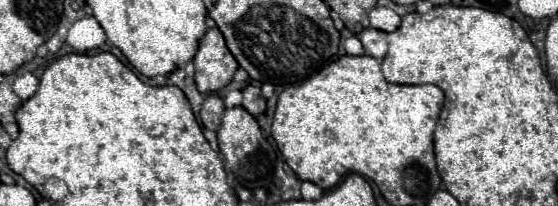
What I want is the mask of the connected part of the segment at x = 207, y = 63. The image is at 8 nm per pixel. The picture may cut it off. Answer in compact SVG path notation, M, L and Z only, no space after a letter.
M216 27L208 29L200 37L198 51L194 55L194 83L198 91L214 93L216 89L224 87L232 79L236 67L238 65L226 49L222 33Z

